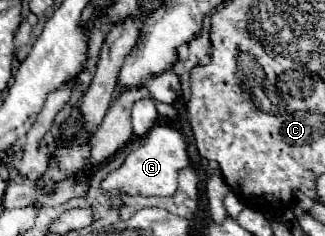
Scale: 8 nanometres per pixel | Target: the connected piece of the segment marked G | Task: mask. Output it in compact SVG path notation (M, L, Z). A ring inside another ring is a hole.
M157 125L147 133L143 145L139 149L131 151L125 157L125 161L121 163L121 167L111 171L101 181L101 191L109 197L117 197L117 195L171 197L177 191L177 173L187 165L189 165L189 157L187 157L185 137L173 127Z

